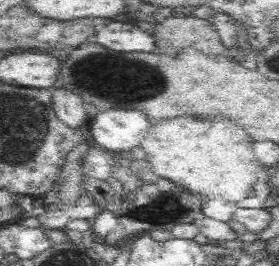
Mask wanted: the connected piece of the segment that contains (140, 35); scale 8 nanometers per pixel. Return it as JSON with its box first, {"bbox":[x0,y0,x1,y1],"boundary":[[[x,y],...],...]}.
{"bbox":[97,21,155,52],"boundary":[[[111,21],[103,25],[97,33],[97,41],[115,51],[145,52],[155,49],[149,33],[123,21]]]}

